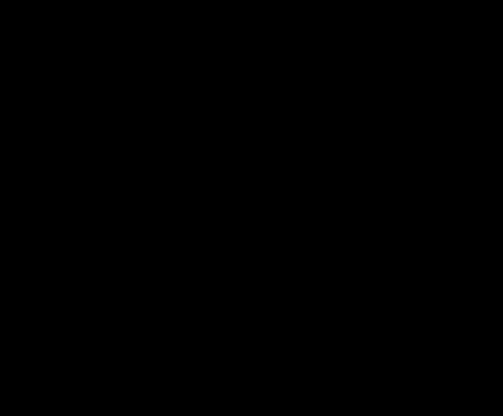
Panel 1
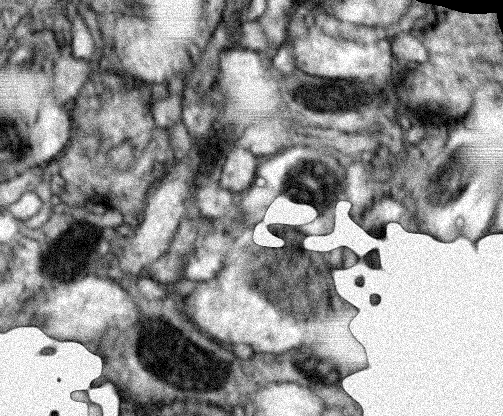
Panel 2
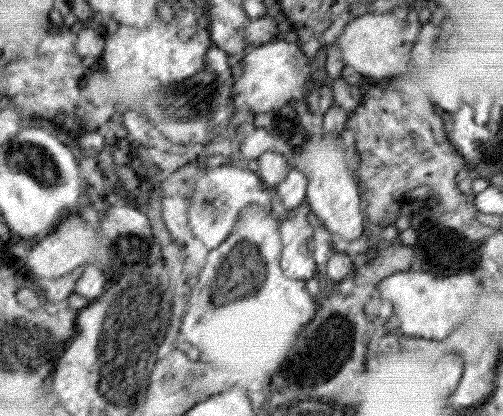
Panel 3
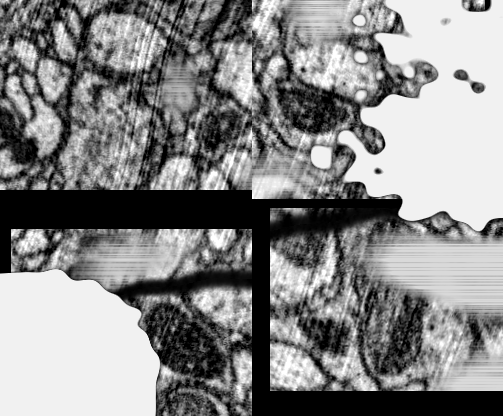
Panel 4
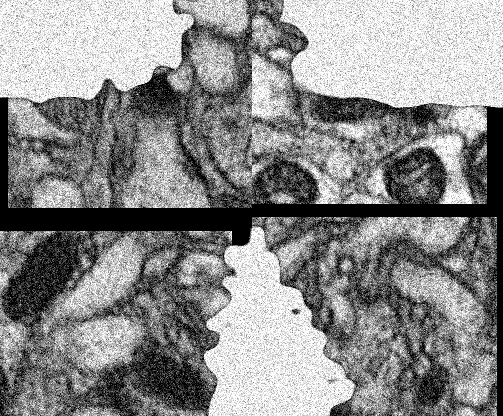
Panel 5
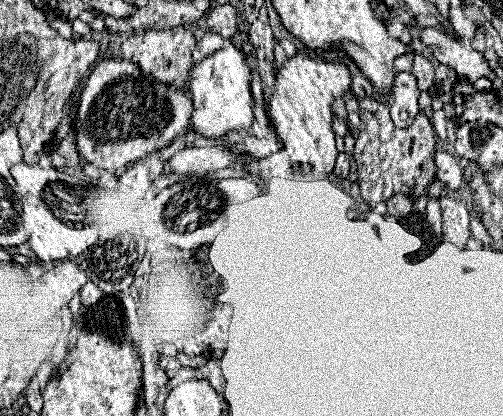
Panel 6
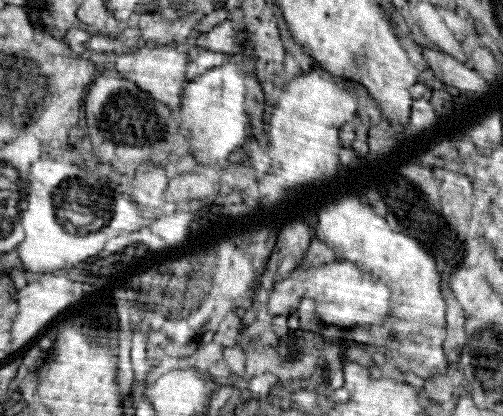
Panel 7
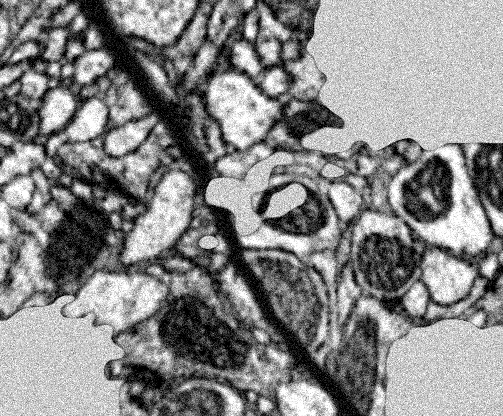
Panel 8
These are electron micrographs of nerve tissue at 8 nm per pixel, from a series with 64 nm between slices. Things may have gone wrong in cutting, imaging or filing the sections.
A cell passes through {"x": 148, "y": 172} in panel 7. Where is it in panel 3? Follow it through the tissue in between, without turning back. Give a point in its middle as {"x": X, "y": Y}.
{"x": 174, "y": 206}

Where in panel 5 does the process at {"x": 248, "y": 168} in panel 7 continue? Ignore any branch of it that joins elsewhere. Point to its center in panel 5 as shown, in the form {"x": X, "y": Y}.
{"x": 486, "y": 344}

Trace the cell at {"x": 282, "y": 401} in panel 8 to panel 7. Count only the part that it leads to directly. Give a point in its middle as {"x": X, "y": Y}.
{"x": 176, "y": 397}

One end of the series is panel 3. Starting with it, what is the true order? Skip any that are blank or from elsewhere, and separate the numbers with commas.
3, 4, 2, 8, 5, 6, 7

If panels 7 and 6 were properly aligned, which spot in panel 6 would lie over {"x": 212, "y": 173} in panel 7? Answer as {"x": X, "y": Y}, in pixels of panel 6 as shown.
{"x": 204, "y": 151}

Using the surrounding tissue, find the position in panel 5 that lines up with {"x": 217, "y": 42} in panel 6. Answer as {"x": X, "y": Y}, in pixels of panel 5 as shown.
{"x": 274, "y": 53}

